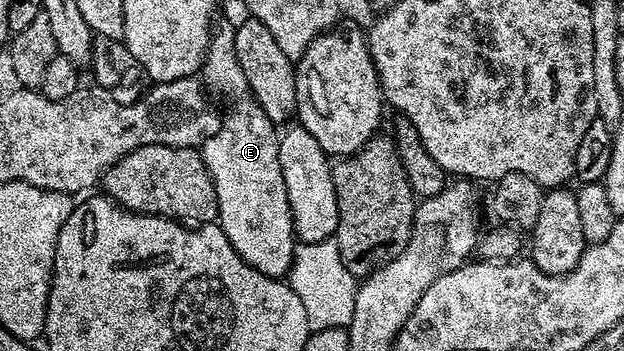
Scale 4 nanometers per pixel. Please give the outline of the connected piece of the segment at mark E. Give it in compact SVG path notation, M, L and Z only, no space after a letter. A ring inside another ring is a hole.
M232 24L219 25L212 30L209 50L205 53L205 61L201 65L199 77L210 94L218 93L221 97L230 97L237 102L229 110L224 110L221 132L205 140L199 152L215 183L215 195L219 203L217 221L221 230L227 235L231 247L248 265L255 267L255 271L268 277L281 279L288 274L289 268L293 265L295 234L291 203L287 199L287 183L283 183L283 171L279 167L279 147L277 146L279 129L271 119L267 119L267 115L263 115L256 101L250 99L247 75L243 75L243 67L239 67L239 59L235 55L234 26Z

